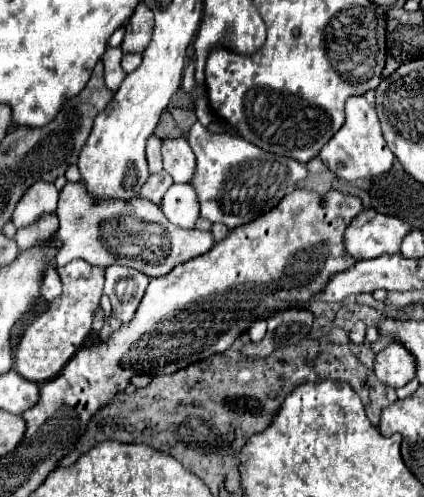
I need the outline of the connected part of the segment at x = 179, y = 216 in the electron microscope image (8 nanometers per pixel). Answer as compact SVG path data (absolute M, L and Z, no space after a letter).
M172 185L160 203L168 221L182 229L192 229L198 219L198 199L190 185Z

